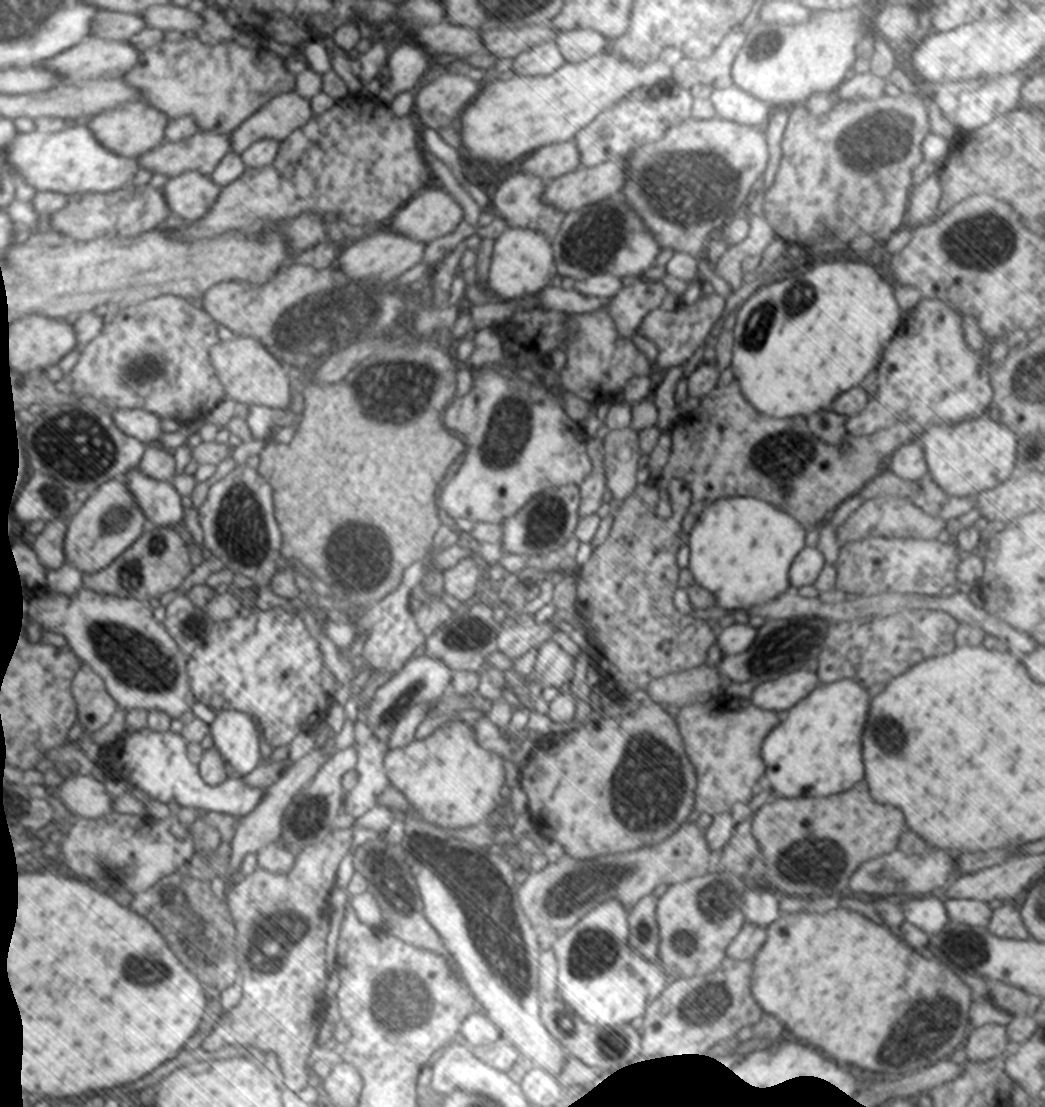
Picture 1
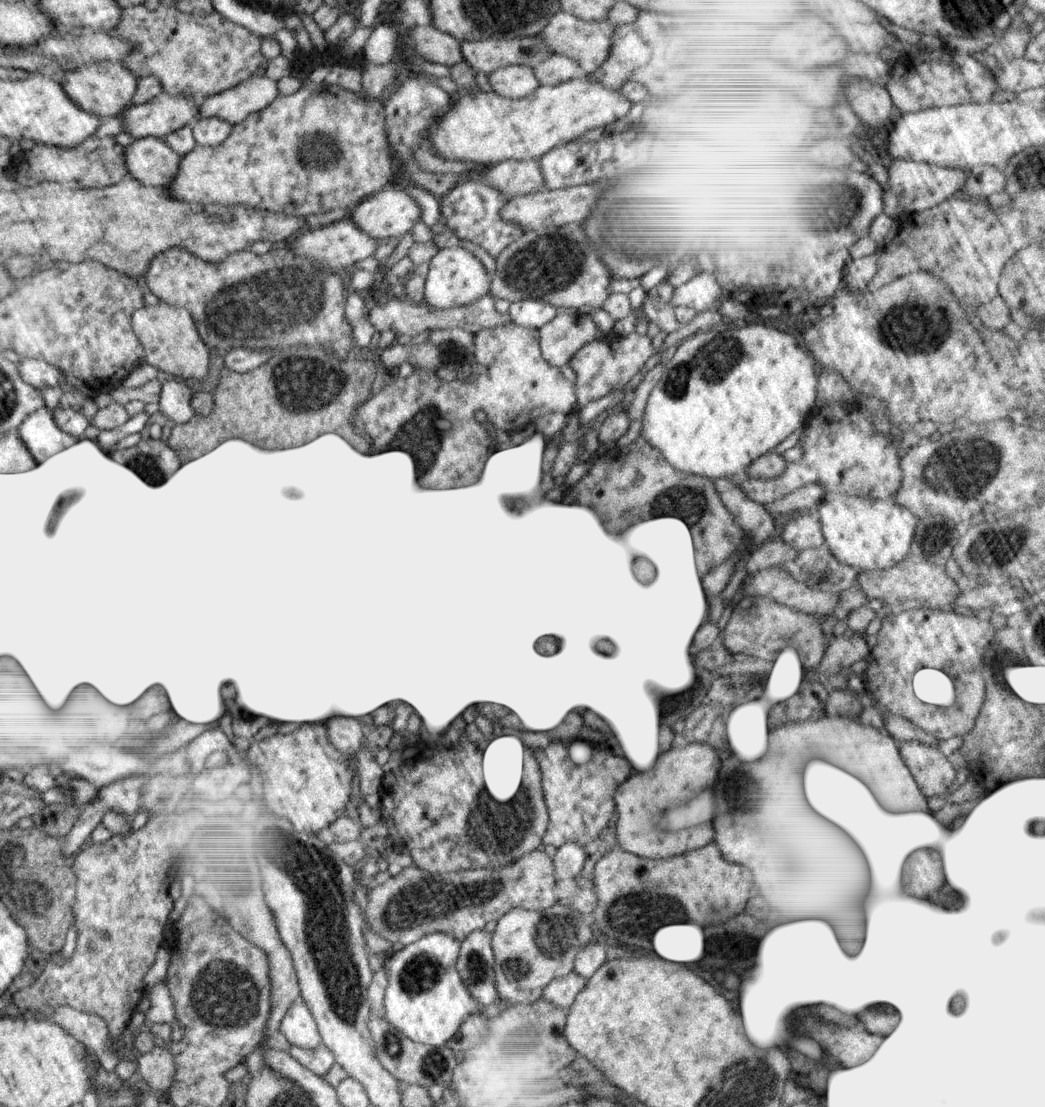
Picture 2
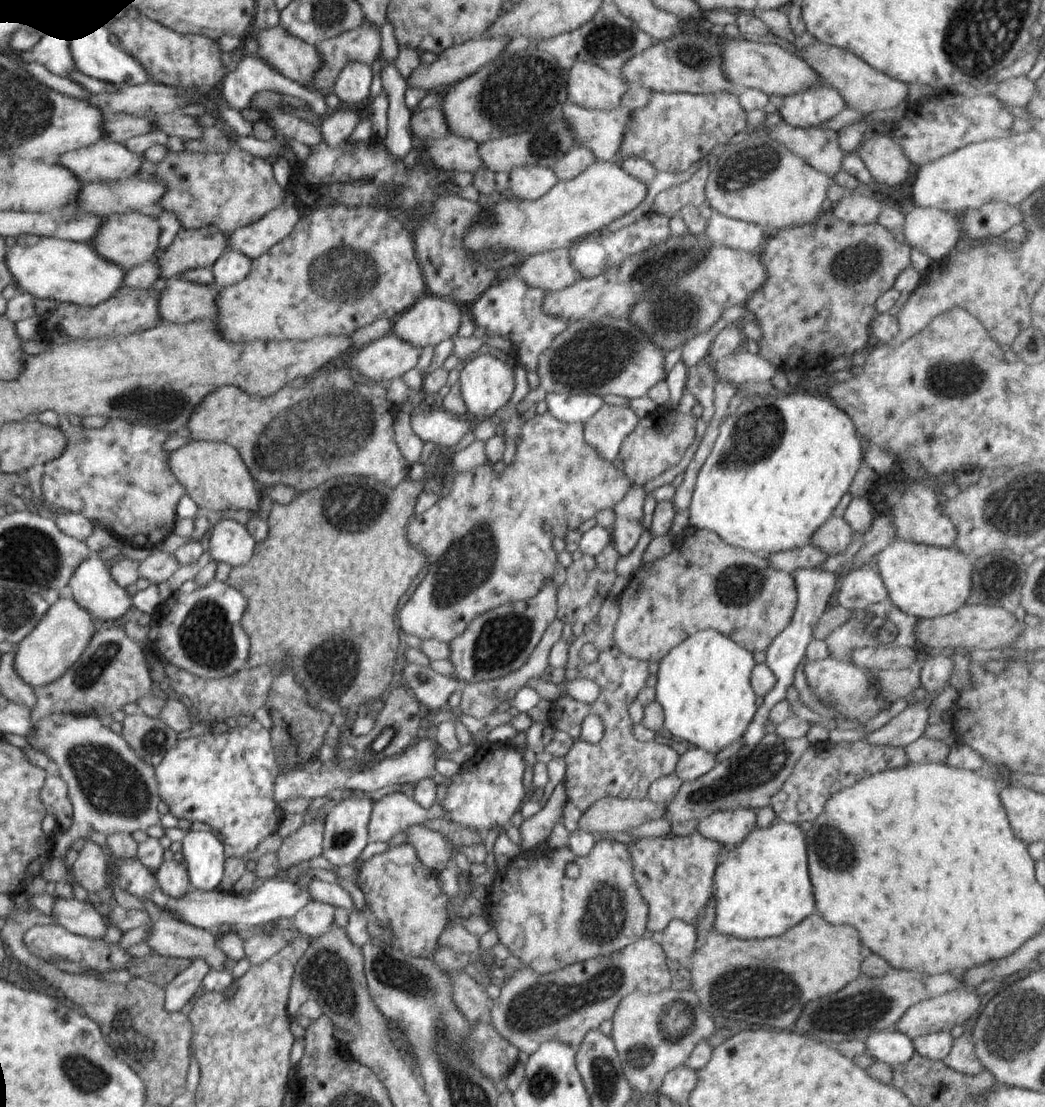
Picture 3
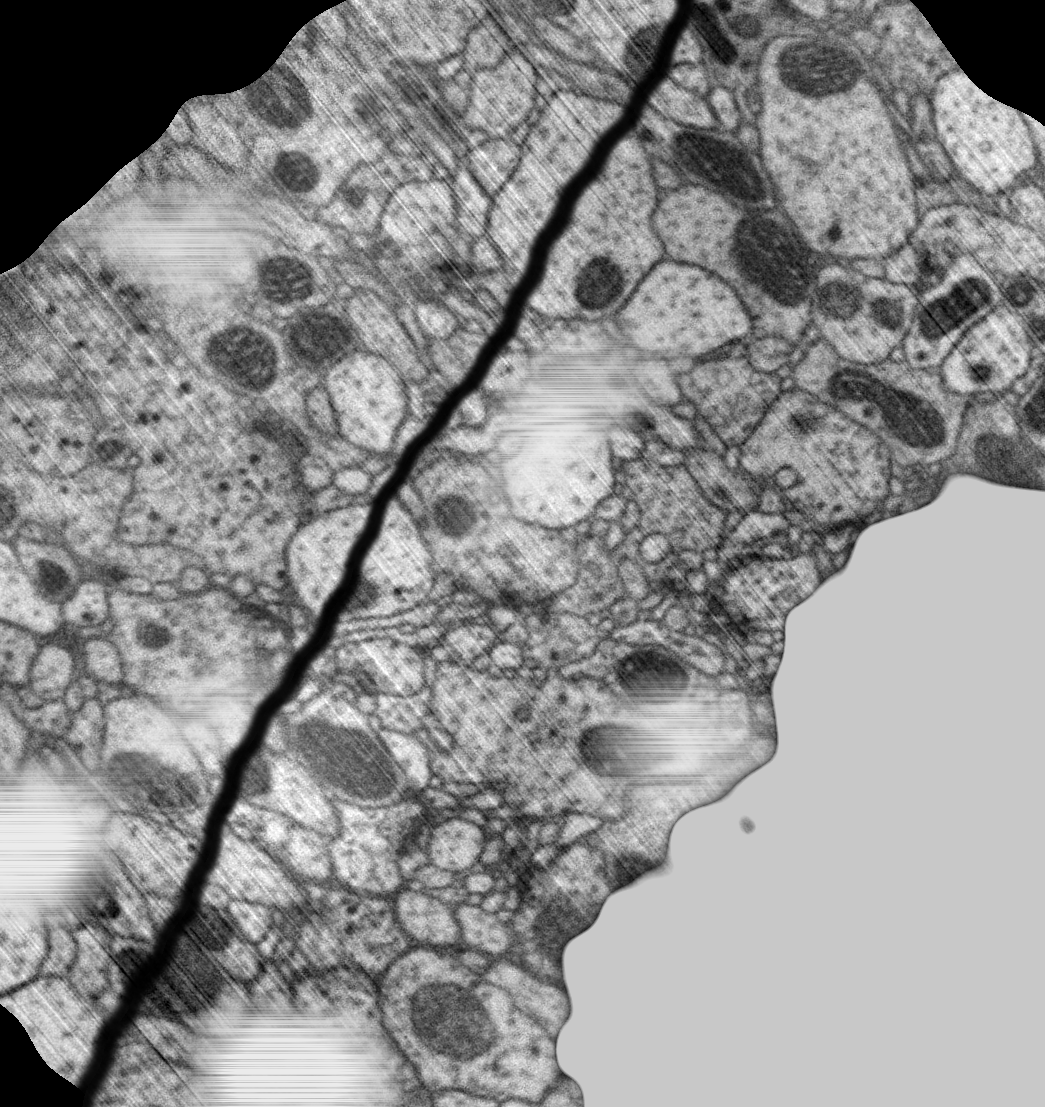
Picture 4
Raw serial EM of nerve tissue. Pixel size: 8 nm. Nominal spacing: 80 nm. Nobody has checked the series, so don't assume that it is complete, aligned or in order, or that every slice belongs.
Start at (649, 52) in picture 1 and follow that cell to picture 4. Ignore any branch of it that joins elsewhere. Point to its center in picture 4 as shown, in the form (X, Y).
(160, 858)

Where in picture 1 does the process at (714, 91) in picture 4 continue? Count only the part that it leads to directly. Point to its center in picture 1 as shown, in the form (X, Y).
(930, 915)

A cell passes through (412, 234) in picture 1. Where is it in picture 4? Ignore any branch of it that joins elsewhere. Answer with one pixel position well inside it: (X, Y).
(426, 919)

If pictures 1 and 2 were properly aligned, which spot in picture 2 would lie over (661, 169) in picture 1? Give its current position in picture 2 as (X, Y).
(607, 208)

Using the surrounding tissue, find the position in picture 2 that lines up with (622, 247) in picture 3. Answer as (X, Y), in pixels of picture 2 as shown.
(603, 158)

